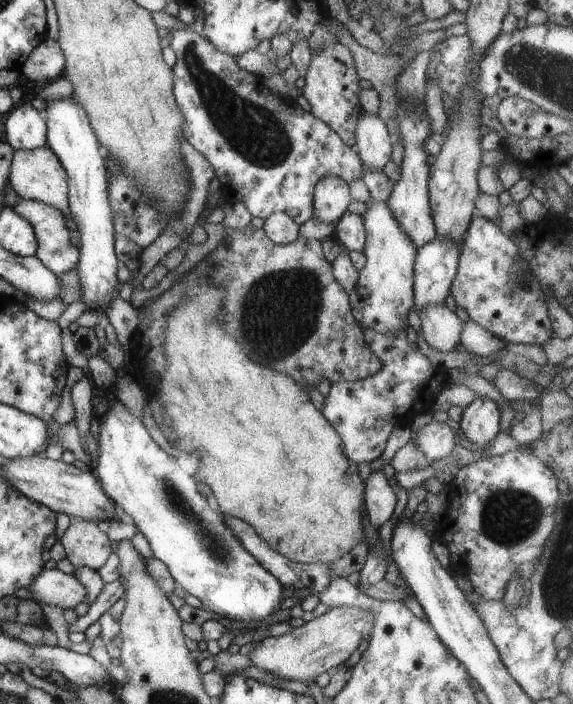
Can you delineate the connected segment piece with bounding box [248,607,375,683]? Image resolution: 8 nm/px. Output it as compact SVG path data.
M332 607L322 616L305 622L281 636L266 637L257 642L248 656L257 667L273 672L279 677L308 683L319 674L336 668L348 660L364 638L371 635L375 618L373 612L358 607Z

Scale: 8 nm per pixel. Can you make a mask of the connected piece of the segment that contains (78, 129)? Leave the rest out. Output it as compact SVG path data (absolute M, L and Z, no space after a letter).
M74 99L47 100L44 110L47 124L47 145L60 159L68 174L70 226L81 234L77 271L82 287L82 298L88 311L103 312L103 308L114 296L118 276L118 259L114 253L114 242L118 237L111 204L108 200L108 172L106 156L98 144L98 138L88 122L82 105Z

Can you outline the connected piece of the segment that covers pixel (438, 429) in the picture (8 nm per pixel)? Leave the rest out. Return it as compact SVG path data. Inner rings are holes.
M430 421L415 432L413 442L430 462L439 461L450 456L452 448L458 442L458 436L446 423Z

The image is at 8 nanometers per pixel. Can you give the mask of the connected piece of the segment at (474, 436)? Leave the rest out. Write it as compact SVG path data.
M476 397L465 409L459 420L465 440L478 448L491 445L500 433L500 408L488 397Z

